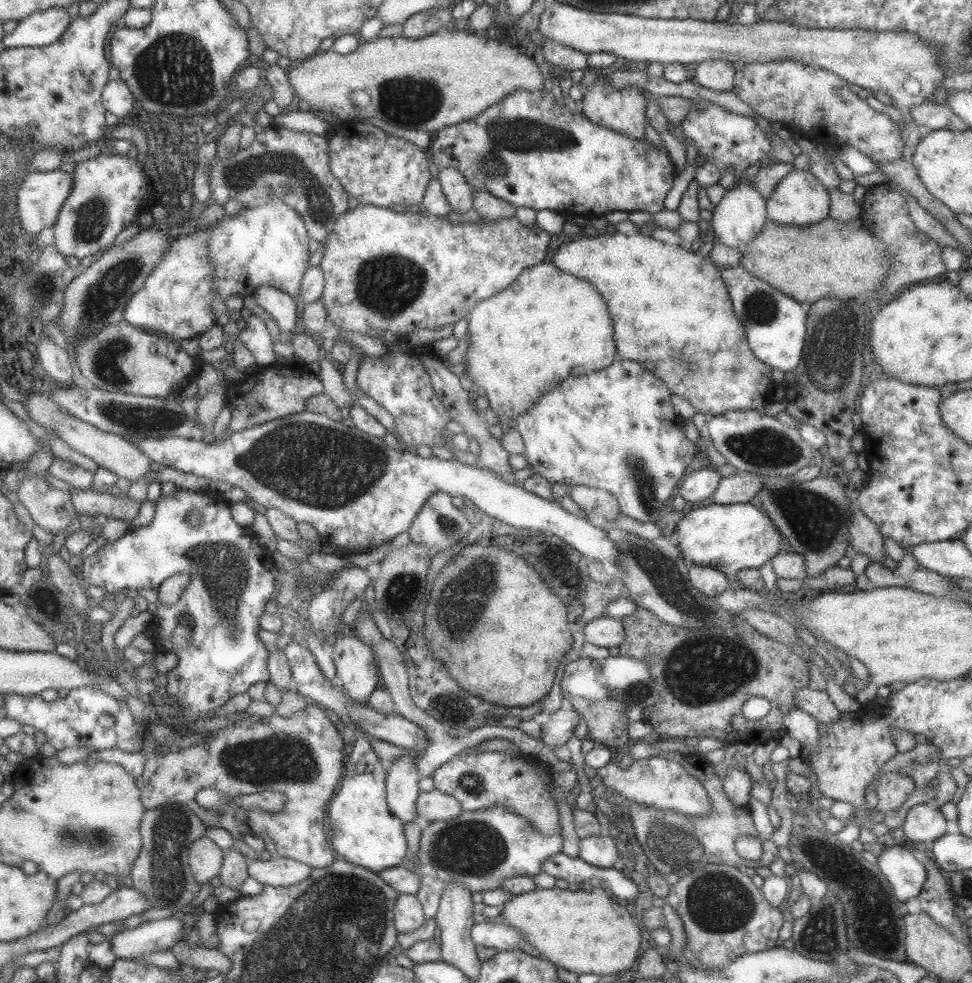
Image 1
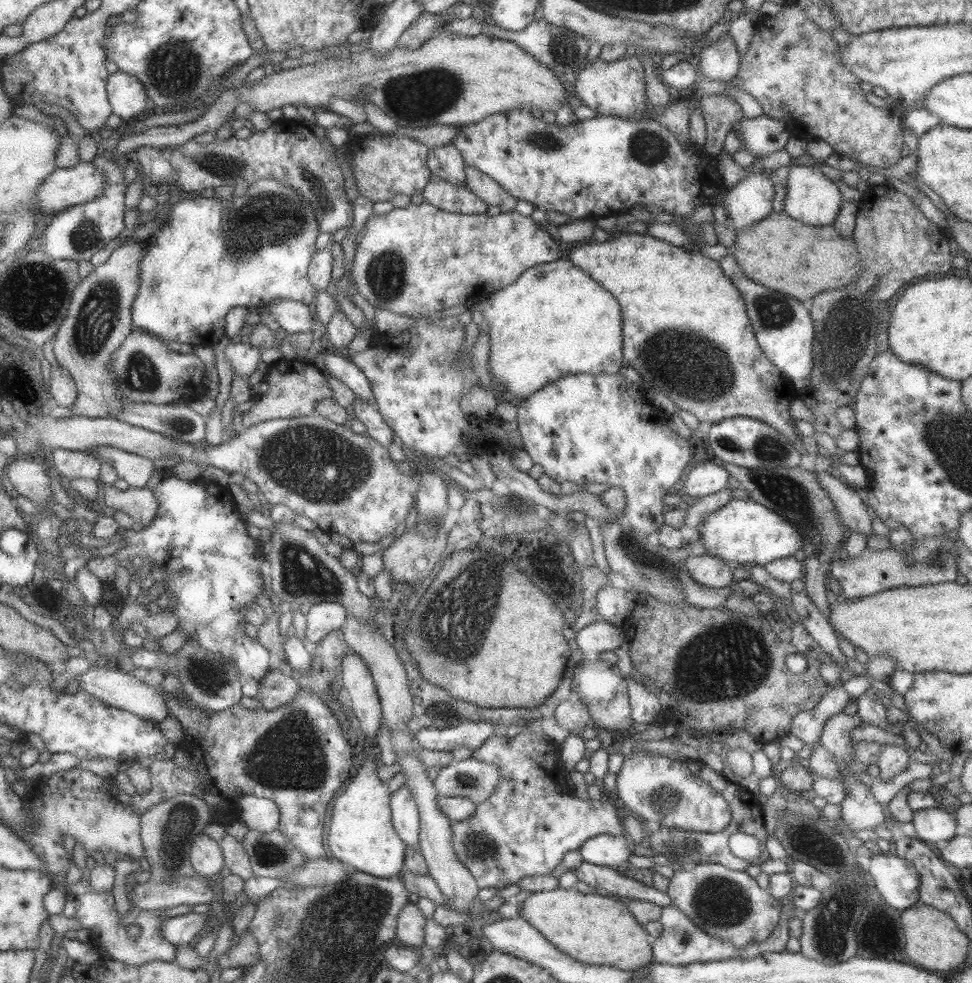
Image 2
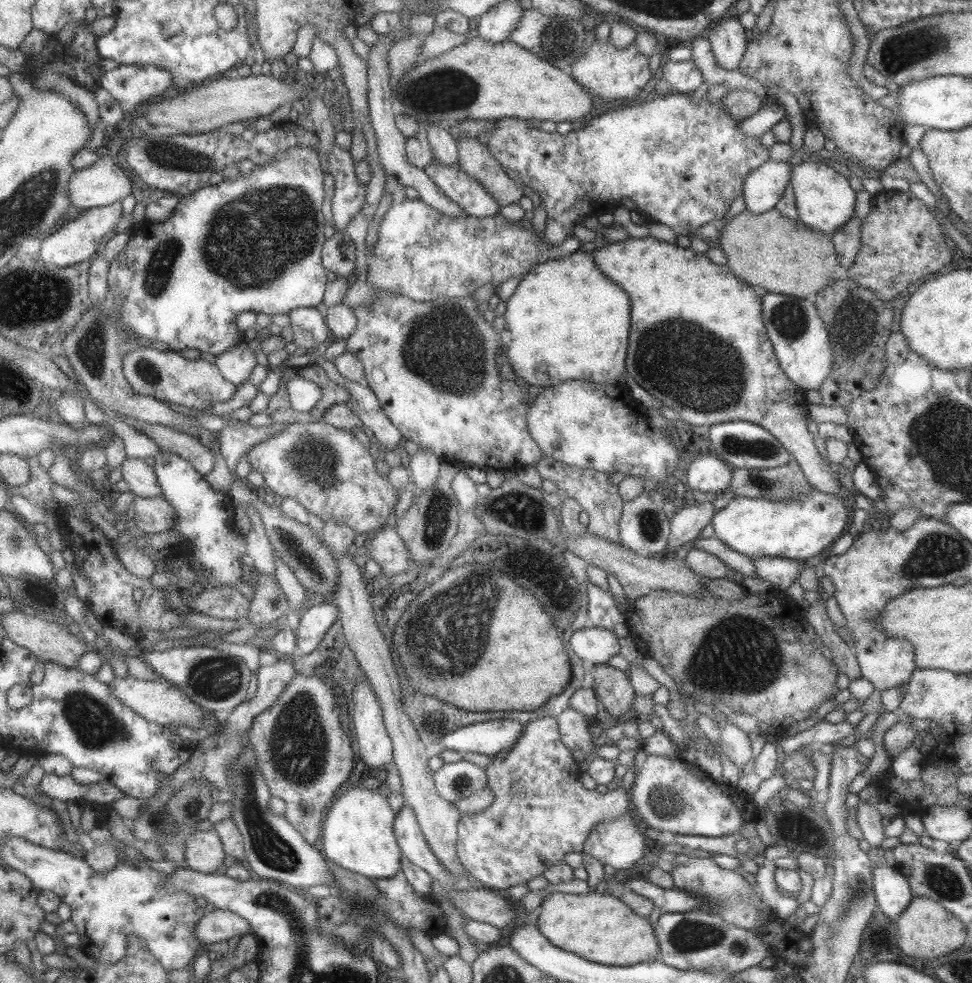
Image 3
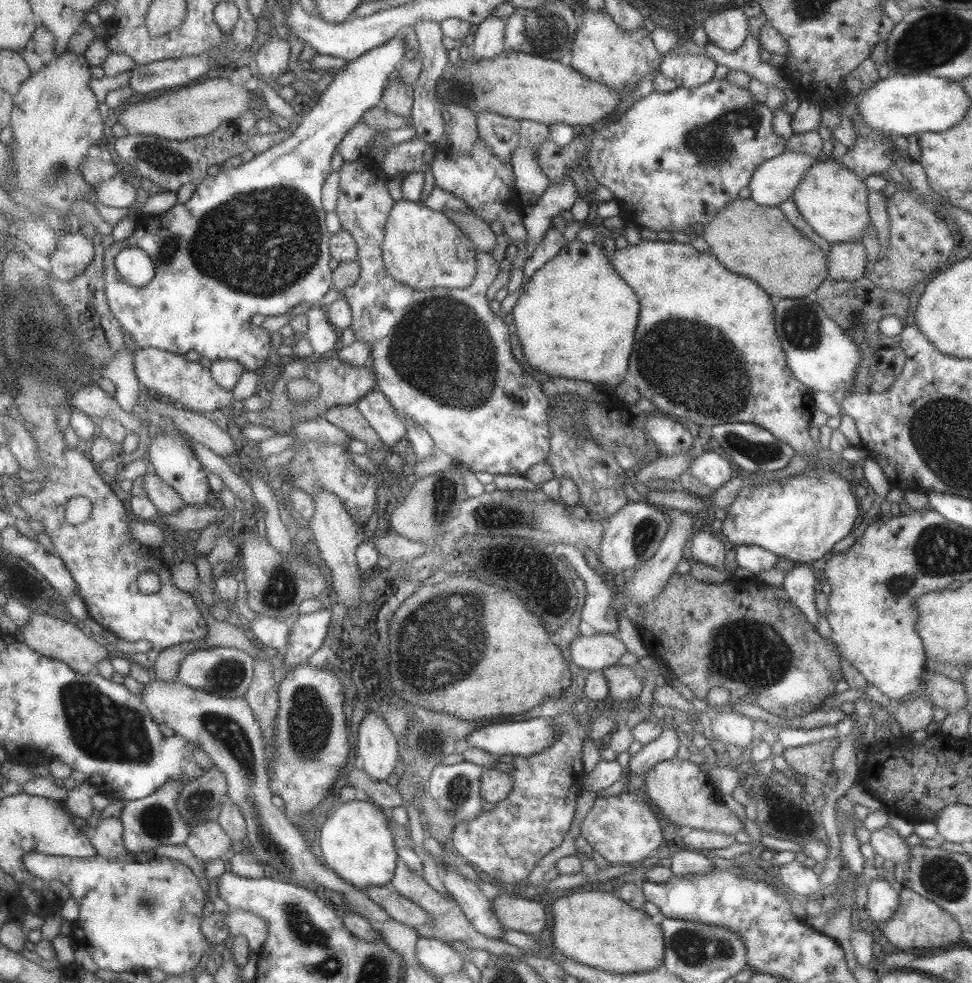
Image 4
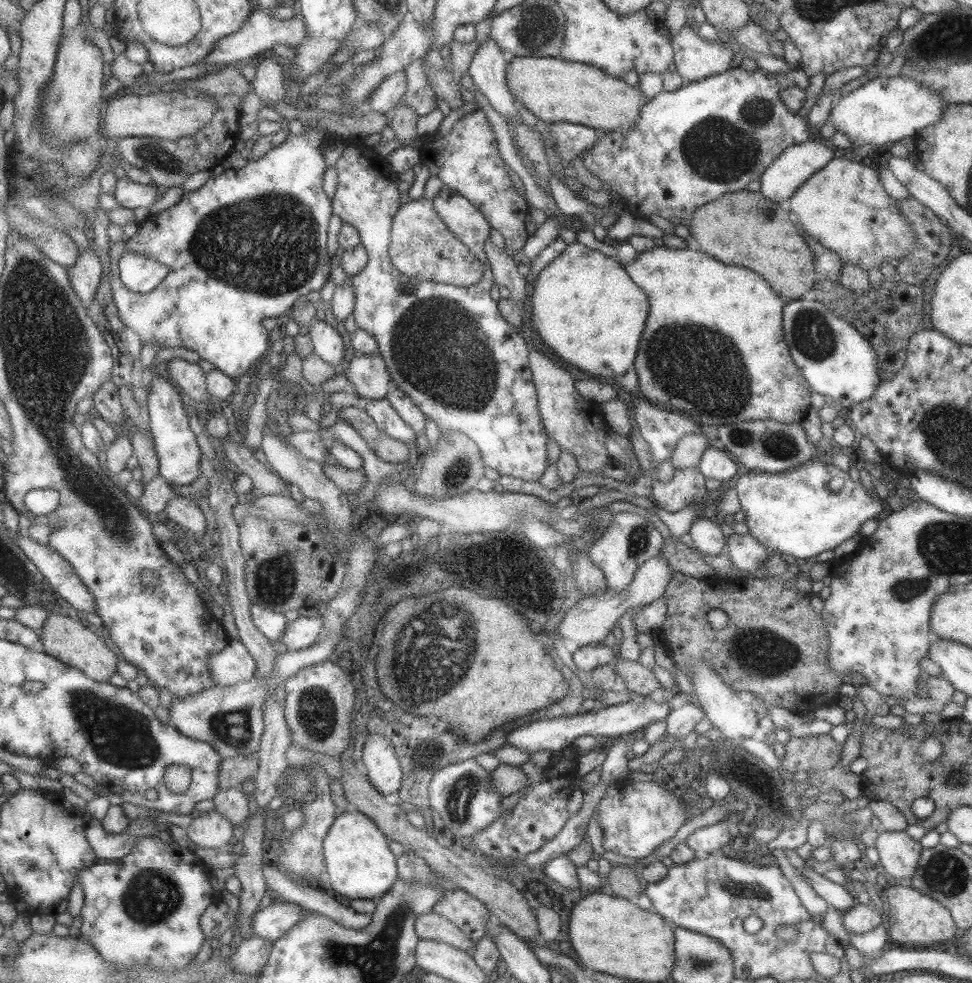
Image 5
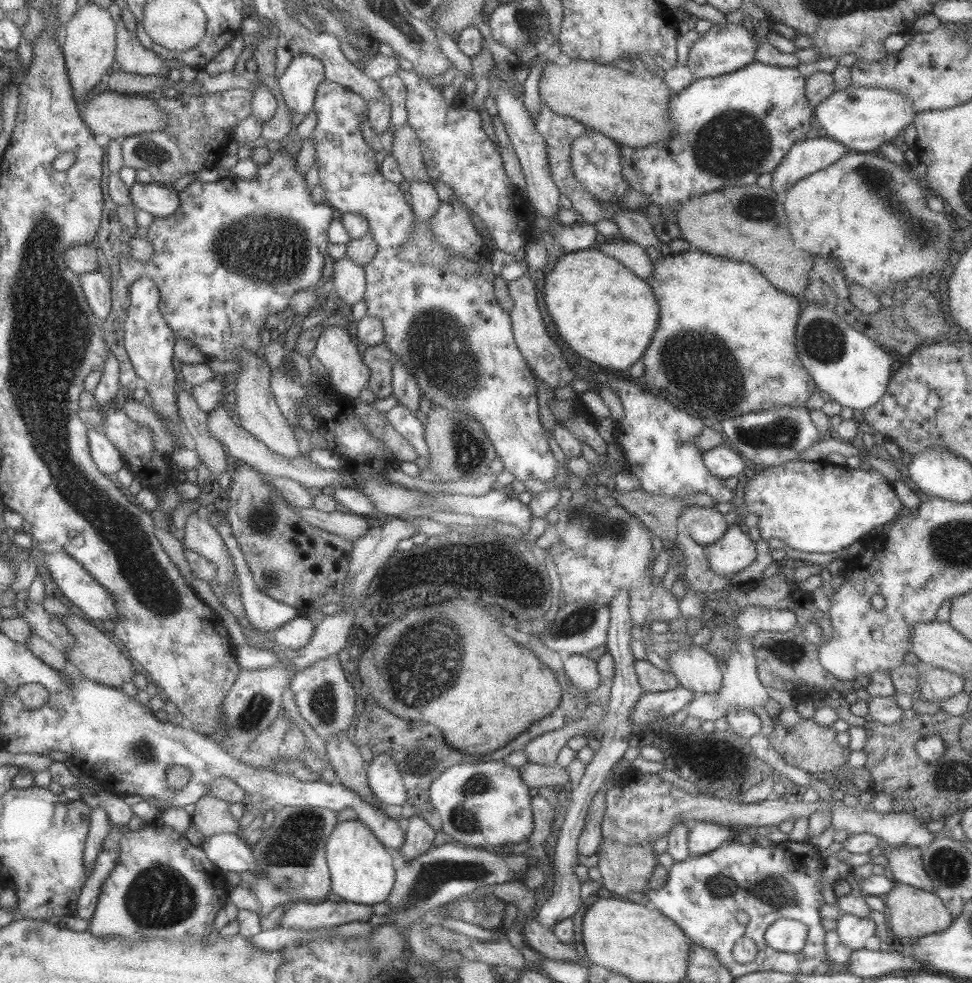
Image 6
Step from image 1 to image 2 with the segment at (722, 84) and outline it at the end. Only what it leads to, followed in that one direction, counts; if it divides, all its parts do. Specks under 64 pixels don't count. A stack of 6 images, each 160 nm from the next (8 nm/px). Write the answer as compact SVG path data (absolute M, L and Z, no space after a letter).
M729 33L703 47L696 58L696 74L707 80L727 83L736 75L741 56Z

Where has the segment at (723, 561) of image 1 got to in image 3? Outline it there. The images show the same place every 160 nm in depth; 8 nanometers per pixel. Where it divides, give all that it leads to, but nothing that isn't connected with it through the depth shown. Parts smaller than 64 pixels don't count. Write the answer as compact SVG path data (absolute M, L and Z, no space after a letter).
M812 488L808 494L785 502L735 495L723 508L713 513L710 523L713 535L735 552L749 558L773 556L795 559L801 563L817 555L845 532L847 513L849 509L843 499Z

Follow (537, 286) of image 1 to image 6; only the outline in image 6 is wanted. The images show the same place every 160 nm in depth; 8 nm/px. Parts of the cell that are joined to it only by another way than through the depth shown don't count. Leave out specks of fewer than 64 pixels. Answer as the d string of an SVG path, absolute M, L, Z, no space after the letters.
M592 247L561 254L559 262L547 275L540 276L538 282L541 300L550 316L559 338L567 344L569 350L597 366L611 370L627 370L641 358L653 331L657 328L658 302L646 280L638 278L617 260Z

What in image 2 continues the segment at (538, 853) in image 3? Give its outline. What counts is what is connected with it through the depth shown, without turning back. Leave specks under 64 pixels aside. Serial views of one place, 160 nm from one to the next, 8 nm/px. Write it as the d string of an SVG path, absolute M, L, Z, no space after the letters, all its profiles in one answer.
M528 722L525 731L515 737L501 735L488 736L479 748L472 750L469 759L493 764L499 771L499 784L487 797L487 800L476 805L469 817L450 824L450 844L457 853L459 862L476 880L478 888L500 889L516 884L519 878L550 874L551 870L561 862L561 857L568 850L578 849L582 842L598 834L627 837L622 821L617 817L617 809L606 801L581 800L577 794L573 797L573 789L564 782L566 771L561 762L558 744L541 732L539 722Z

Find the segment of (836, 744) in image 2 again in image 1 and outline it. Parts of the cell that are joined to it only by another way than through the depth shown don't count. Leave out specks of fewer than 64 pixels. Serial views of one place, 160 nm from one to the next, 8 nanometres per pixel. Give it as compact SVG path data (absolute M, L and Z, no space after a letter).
M813 686L807 688L799 688L797 692L793 695L795 700L794 706L797 709L801 709L803 712L812 716L818 723L829 724L834 720L837 720L837 717L840 715L840 711L831 703L829 696L827 696L824 690L816 690Z

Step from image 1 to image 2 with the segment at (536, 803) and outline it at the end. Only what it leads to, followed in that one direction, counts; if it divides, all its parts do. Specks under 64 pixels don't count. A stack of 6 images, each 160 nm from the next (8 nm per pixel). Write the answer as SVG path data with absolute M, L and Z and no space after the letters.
M467 759L441 767L433 785L441 796L463 797L478 805L491 796L499 777L493 764Z

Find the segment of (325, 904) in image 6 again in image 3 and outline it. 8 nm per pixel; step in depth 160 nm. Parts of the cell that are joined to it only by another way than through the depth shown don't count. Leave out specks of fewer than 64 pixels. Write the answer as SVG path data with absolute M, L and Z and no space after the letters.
M214 909L202 914L192 930L200 944L209 945L223 942L226 946L236 938L251 934L248 922L234 912Z

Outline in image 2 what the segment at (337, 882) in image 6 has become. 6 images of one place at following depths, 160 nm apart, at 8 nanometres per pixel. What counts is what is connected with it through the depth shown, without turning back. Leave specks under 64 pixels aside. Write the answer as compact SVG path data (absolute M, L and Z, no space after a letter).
M374 758L361 760L357 774L347 780L332 801L327 849L330 855L356 871L389 878L403 870L404 842L397 836L390 815L390 792L386 782L377 777Z

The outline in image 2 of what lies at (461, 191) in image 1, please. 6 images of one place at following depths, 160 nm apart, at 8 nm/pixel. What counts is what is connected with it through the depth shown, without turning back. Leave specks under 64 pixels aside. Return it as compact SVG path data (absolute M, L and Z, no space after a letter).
M451 144L431 148L426 161L430 175L435 175L449 184L466 184L465 166L455 146Z

